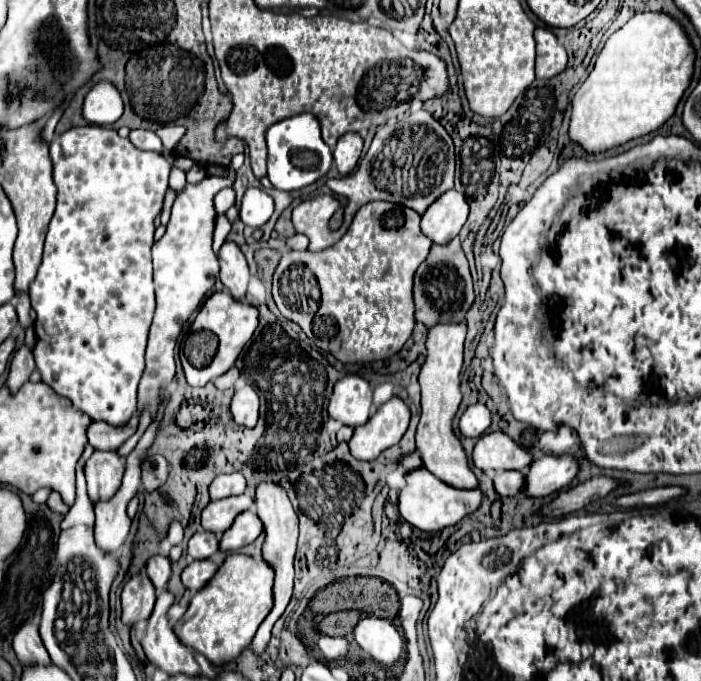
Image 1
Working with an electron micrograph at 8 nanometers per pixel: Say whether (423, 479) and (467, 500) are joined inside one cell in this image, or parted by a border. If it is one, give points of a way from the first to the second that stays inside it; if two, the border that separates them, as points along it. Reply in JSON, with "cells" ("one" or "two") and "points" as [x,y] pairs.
{"cells":"one","points":[[445,494]]}

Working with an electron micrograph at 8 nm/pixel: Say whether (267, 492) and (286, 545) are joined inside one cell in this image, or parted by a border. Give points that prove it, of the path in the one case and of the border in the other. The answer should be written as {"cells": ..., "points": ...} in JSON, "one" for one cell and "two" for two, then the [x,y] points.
{"cells":"one","points":[[274,519]]}

